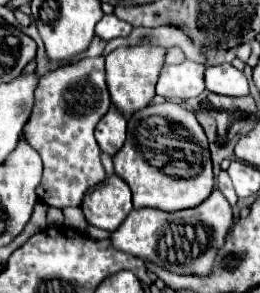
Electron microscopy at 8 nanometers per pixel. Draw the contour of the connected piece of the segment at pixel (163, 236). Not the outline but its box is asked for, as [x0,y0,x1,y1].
[110,189,232,277]

